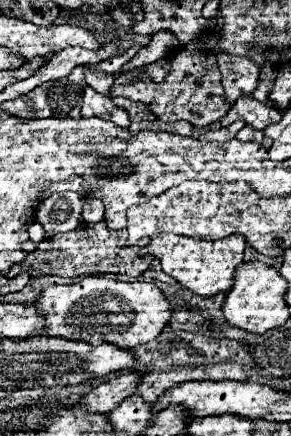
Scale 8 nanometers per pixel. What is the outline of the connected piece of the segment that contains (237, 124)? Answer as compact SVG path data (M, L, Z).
M234 121L230 127L210 129L210 131L202 133L202 135L204 135L204 139L206 139L206 141L230 141L230 139L234 139L234 137L236 137L236 133L238 133L244 125L246 125L244 121Z

